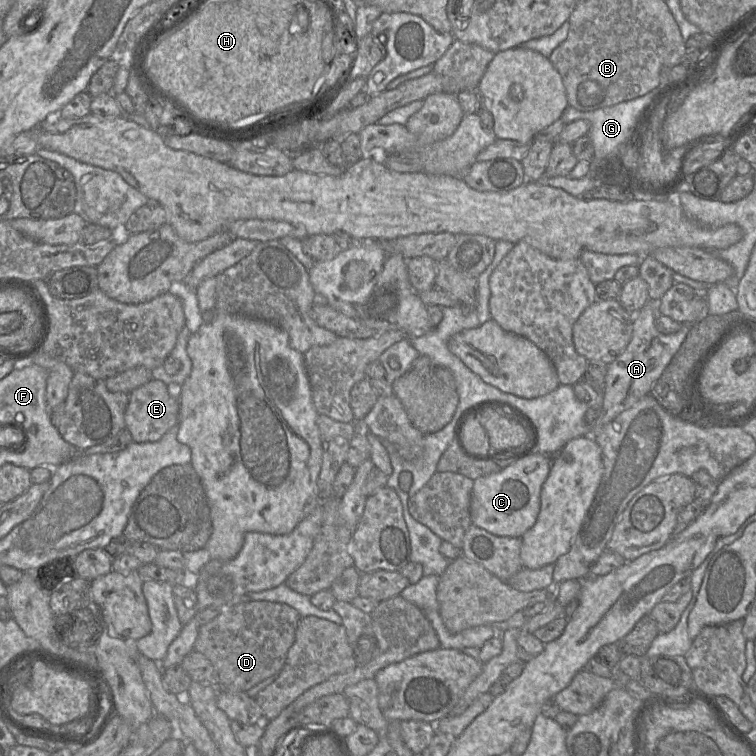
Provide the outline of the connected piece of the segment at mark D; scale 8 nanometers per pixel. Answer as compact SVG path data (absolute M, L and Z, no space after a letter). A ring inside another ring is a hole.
M248 601L232 604L213 620L200 626L194 650L211 661L221 689L246 692L280 672L301 617L296 609L285 603Z

